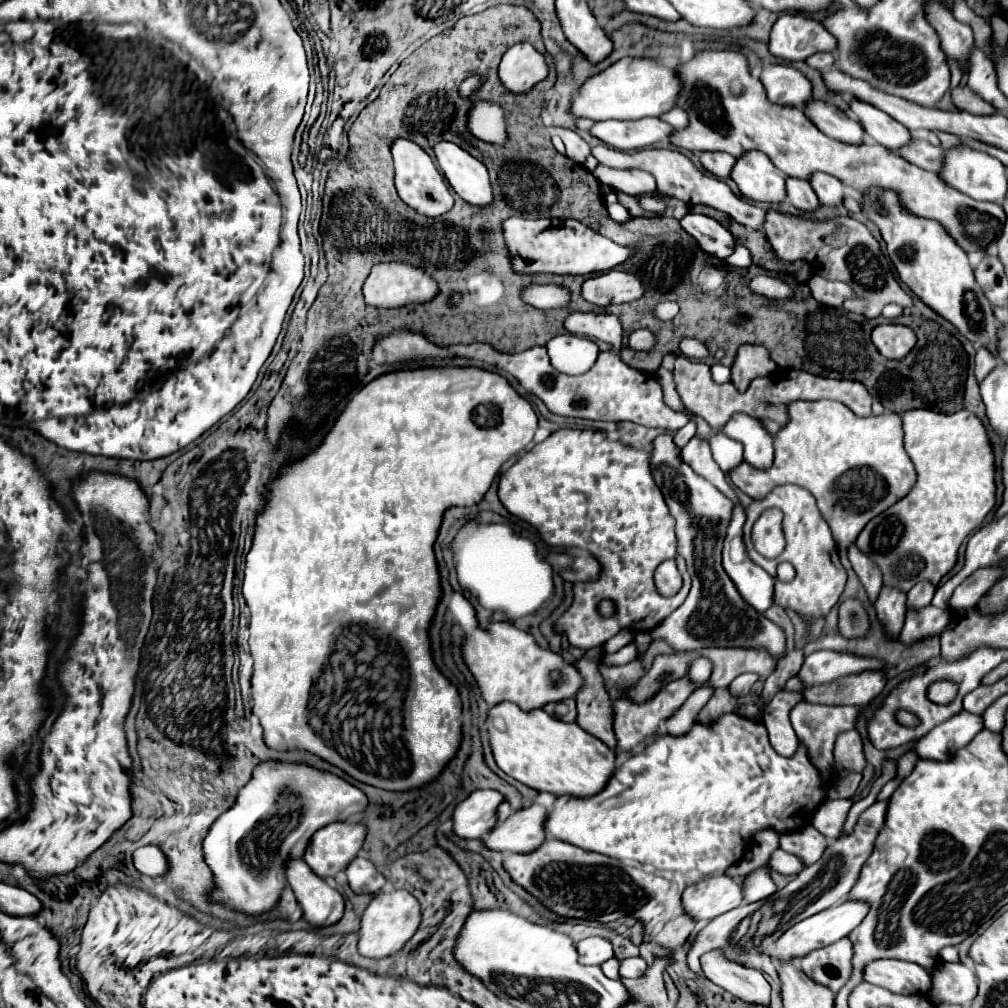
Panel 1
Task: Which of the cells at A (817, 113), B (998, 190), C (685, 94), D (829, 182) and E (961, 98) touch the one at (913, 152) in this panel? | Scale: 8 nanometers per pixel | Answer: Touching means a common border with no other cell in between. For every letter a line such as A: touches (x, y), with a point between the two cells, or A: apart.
A: apart
B: touches (941, 162)
C: touches (915, 164)
D: apart
E: apart

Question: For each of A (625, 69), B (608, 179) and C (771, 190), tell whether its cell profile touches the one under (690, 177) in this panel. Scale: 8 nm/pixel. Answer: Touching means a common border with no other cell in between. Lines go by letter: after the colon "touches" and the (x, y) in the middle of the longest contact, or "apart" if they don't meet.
A: apart
B: touches (635, 169)
C: touches (749, 200)

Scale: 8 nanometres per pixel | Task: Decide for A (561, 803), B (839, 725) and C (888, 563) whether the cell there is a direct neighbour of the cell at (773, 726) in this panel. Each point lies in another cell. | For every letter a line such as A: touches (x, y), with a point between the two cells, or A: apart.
A: touches (772, 745)
B: touches (792, 725)
C: apart

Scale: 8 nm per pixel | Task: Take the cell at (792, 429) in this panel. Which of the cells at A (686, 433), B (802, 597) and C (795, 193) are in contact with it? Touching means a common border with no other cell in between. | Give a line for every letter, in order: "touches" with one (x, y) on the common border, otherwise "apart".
A: apart
B: touches (818, 510)
C: apart

